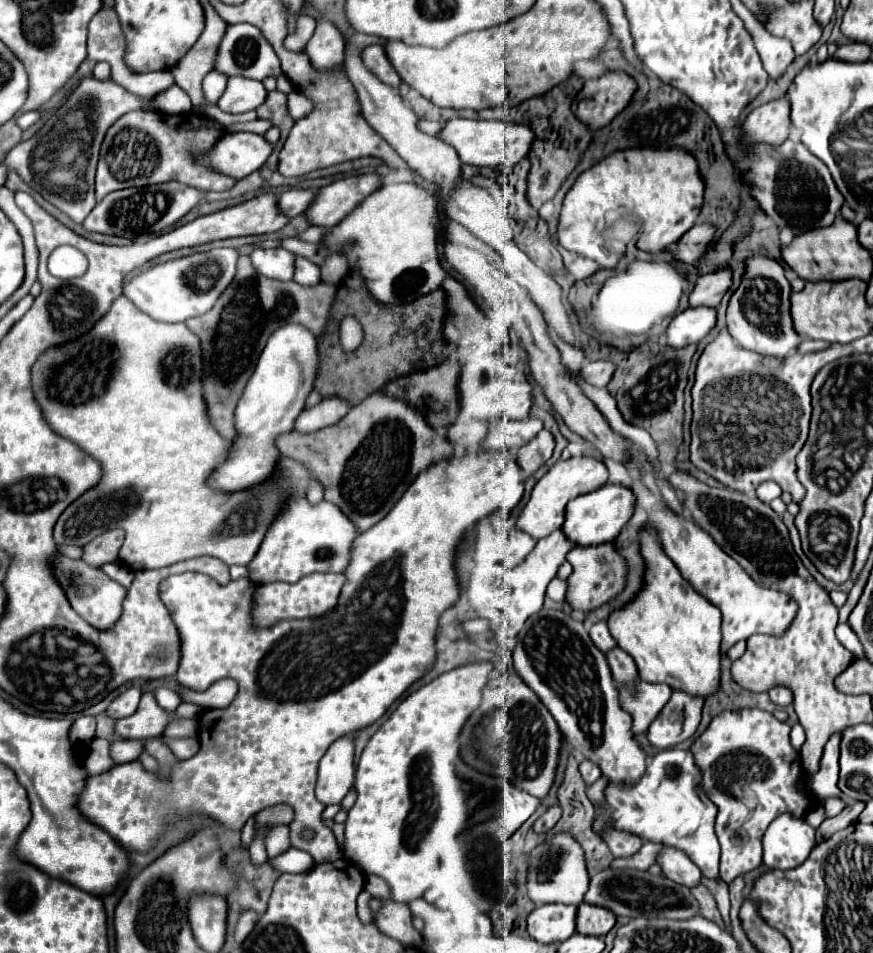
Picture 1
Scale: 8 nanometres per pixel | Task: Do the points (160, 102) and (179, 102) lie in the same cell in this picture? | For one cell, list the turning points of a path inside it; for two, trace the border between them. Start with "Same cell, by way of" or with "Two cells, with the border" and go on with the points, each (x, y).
Same cell, by way of (169, 103)

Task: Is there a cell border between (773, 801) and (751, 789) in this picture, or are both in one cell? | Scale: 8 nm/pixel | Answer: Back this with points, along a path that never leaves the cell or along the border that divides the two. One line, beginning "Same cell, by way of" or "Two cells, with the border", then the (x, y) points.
Same cell, by way of (773, 800)

